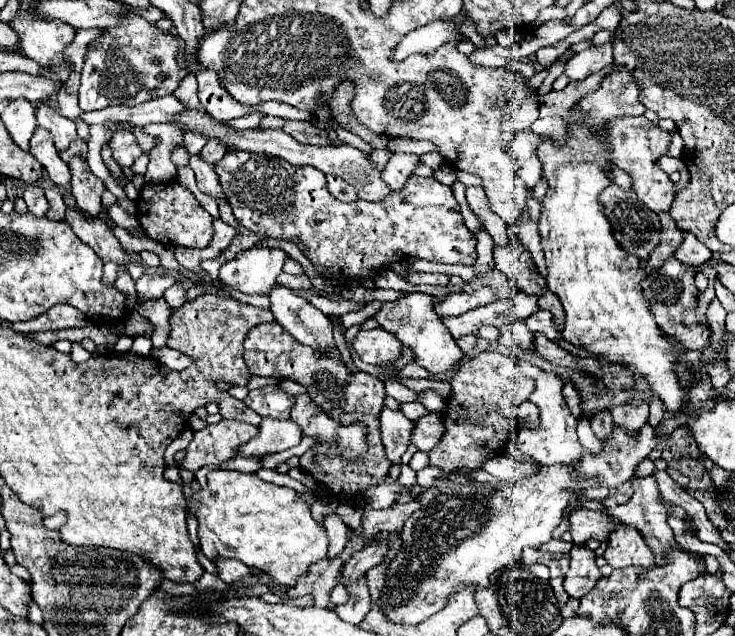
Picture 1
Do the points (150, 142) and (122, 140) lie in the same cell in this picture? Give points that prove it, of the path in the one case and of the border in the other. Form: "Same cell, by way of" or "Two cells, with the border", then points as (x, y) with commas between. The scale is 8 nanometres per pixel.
Two cells, with the border (127, 127), (132, 131), (135, 138), (137, 138), (139, 146), (145, 152)

